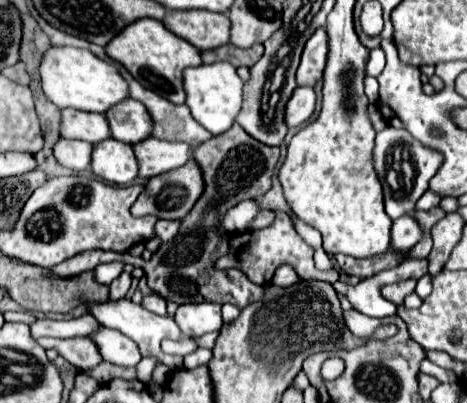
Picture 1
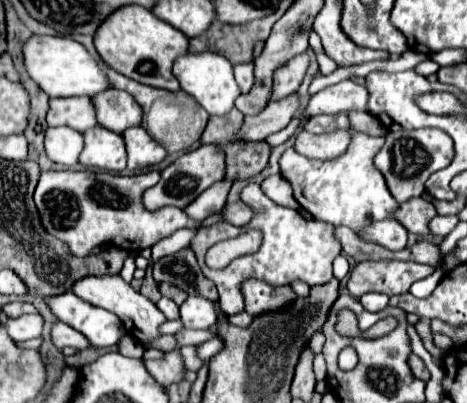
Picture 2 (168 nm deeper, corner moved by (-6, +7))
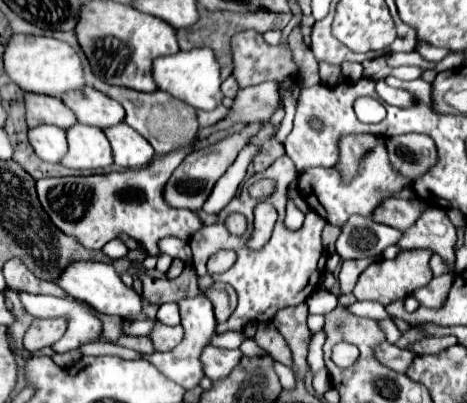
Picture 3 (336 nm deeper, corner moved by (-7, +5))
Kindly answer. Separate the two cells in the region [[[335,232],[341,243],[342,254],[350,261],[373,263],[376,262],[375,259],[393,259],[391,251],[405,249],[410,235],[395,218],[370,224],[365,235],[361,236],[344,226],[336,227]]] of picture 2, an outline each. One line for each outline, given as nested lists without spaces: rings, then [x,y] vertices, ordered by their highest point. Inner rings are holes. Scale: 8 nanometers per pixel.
[[[387,218],[379,222],[374,222],[366,228],[365,235],[361,235],[365,241],[378,243],[390,251],[400,251],[406,248],[408,236],[407,229],[395,218]]]
[[[339,226],[335,228],[335,232],[341,243],[342,254],[350,261],[371,261],[374,263],[375,259],[393,259],[390,249],[378,243],[365,241],[361,236],[357,236],[351,228]]]

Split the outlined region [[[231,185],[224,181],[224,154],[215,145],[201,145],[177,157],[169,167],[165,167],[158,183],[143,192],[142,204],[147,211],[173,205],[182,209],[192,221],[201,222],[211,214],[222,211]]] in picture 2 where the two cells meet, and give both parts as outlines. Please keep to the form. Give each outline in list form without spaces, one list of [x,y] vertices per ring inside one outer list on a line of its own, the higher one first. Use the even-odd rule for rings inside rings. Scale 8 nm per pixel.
[[[201,145],[198,149],[187,151],[165,167],[157,184],[146,189],[142,204],[147,211],[156,211],[166,205],[184,209],[195,198],[204,193],[214,183],[224,180],[224,154],[215,145]]]
[[[218,181],[182,209],[192,221],[201,222],[211,214],[219,213],[226,205],[232,184]]]

